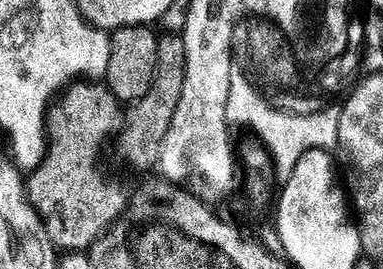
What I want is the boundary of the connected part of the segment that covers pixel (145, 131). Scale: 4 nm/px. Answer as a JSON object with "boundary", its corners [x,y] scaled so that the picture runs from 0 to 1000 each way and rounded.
{"boundary":[[[475,126],[415,130],[410,167],[410,271],[399,301],[399,331],[379,346],[355,383],[329,401],[321,480],[308,491],[311,576],[342,621],[363,636],[379,636],[389,621],[402,625],[415,599],[415,572],[431,539],[431,509],[441,498],[441,465],[460,431],[462,390],[473,379],[473,346],[480,342],[483,312],[483,152]]]}

